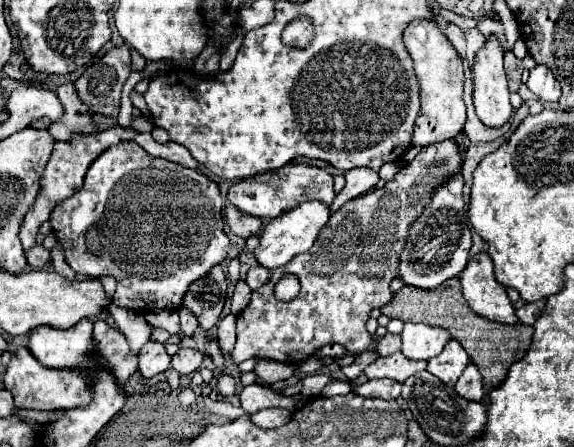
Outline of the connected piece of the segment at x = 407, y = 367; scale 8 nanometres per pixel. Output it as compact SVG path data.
M401 351L375 359L373 363L369 363L365 367L365 375L367 379L379 379L379 377L387 377L387 379L395 379L399 383L403 383L407 377L423 371L427 367L427 361L411 361L407 357L403 357Z

